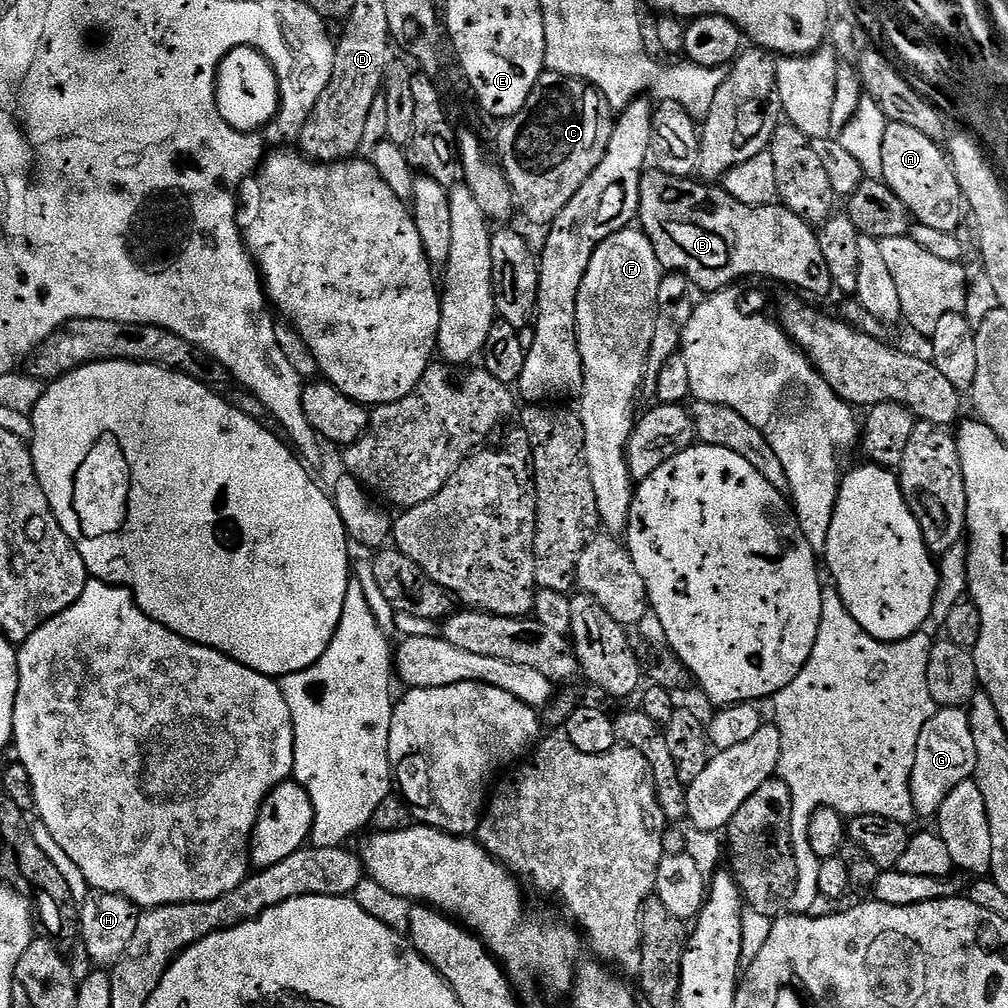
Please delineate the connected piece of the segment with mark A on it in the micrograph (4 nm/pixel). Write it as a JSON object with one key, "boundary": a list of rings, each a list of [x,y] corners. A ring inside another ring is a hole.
{"boundary":[[[889,123],[882,142],[883,183],[904,203],[908,212],[930,230],[959,233],[964,216],[969,215],[968,203],[954,178],[948,153],[937,141],[909,125]]]}

